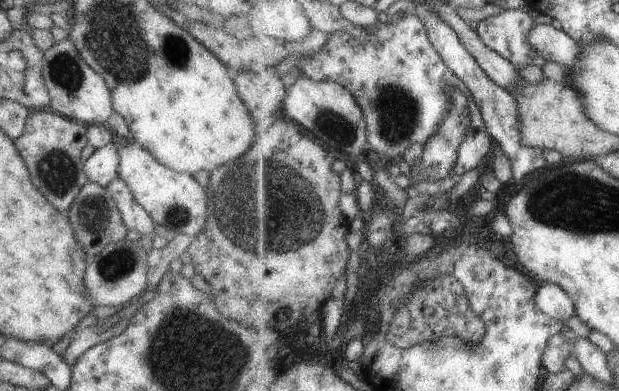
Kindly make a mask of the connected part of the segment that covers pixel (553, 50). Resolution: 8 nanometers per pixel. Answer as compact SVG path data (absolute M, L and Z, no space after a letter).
M536 25L529 36L529 43L548 61L562 64L570 72L585 53L585 49L570 33L552 25Z

